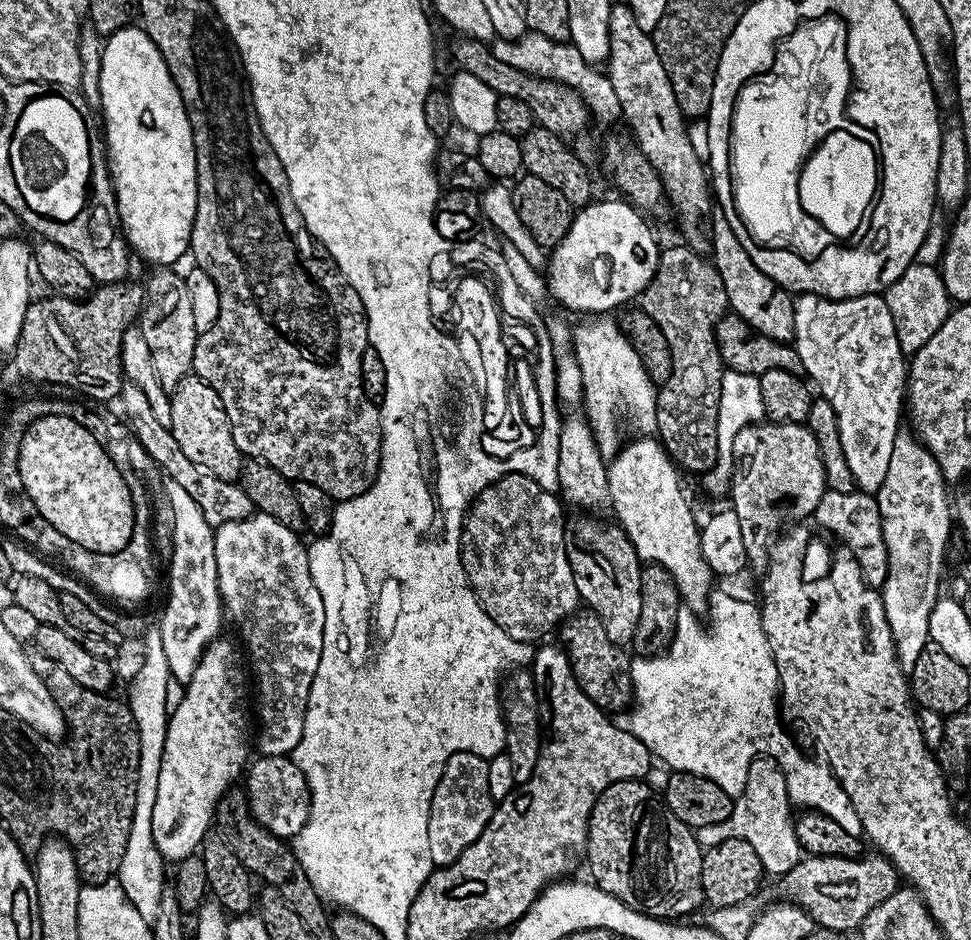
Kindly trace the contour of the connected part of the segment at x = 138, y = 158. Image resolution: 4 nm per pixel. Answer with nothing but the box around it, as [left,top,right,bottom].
[100,26,196,266]

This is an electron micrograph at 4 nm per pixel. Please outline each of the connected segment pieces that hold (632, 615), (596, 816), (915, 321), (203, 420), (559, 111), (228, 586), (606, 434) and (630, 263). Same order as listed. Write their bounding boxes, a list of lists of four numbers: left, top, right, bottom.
[[566,514,642,646],[586,779,705,922],[883,263,954,354],[168,374,246,481],[452,38,590,138],[214,514,324,756],[574,318,656,458],[546,198,662,314]]

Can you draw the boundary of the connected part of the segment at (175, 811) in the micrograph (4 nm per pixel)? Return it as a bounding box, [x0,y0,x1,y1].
[152,638,250,862]

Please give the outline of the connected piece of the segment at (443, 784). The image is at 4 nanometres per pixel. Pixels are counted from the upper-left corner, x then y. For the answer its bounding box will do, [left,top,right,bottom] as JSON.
[428,752,494,866]

